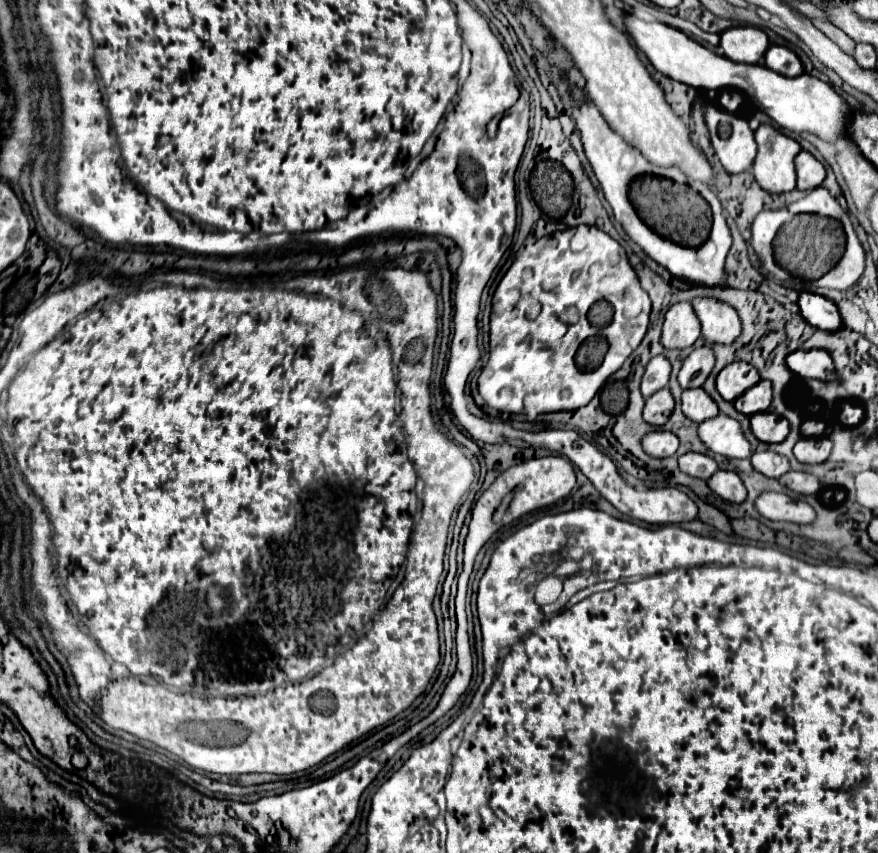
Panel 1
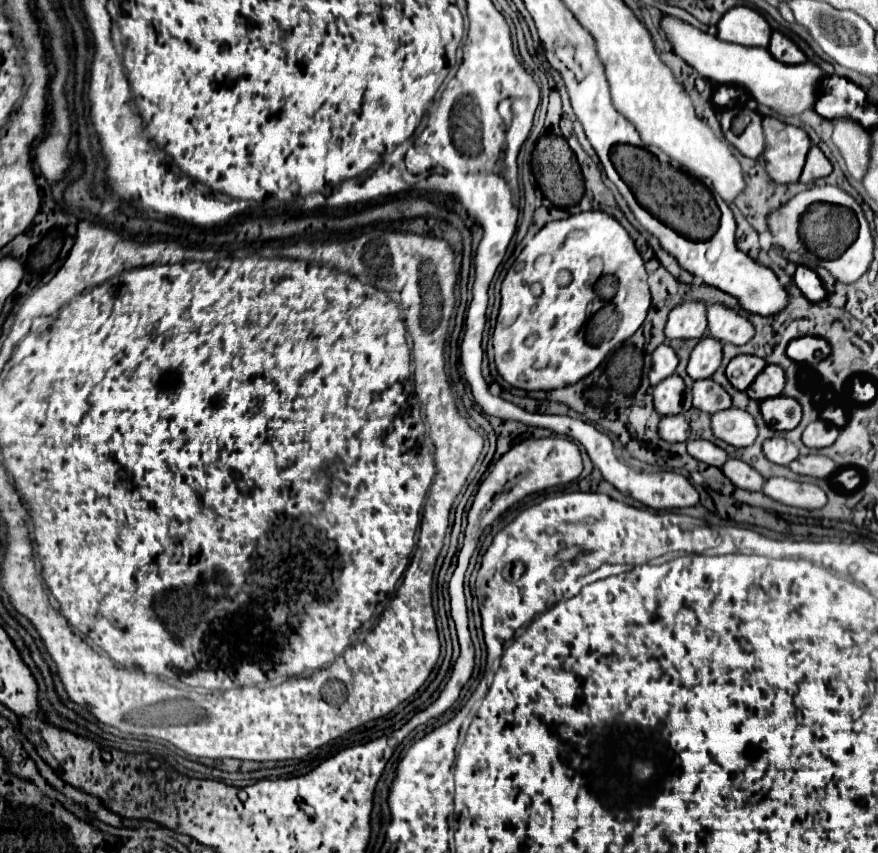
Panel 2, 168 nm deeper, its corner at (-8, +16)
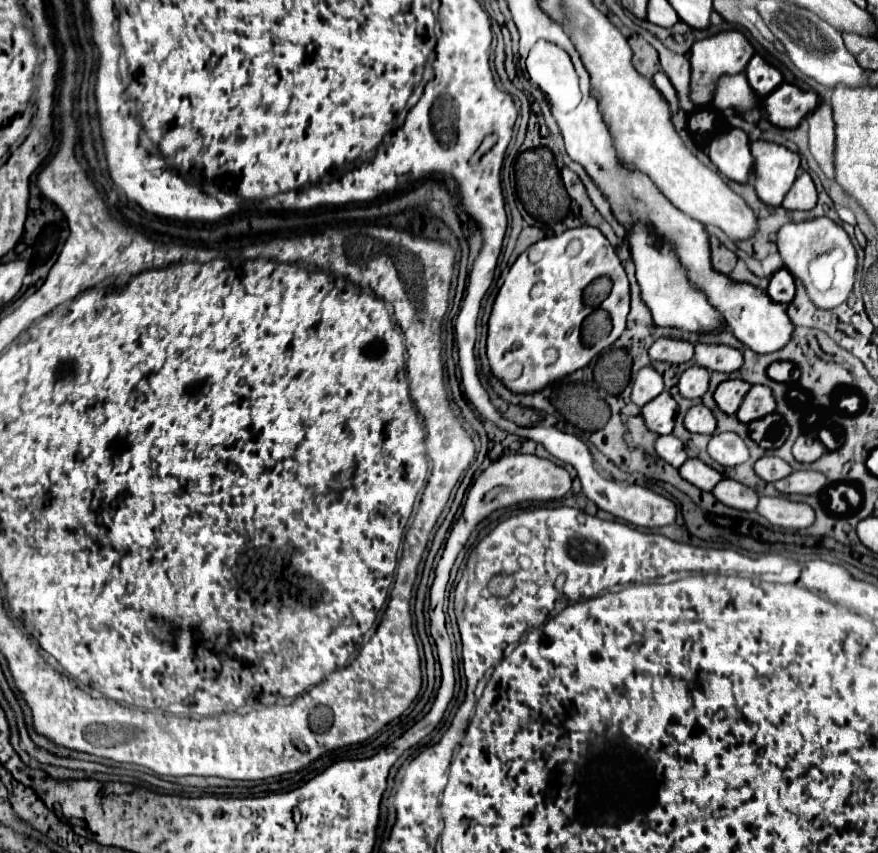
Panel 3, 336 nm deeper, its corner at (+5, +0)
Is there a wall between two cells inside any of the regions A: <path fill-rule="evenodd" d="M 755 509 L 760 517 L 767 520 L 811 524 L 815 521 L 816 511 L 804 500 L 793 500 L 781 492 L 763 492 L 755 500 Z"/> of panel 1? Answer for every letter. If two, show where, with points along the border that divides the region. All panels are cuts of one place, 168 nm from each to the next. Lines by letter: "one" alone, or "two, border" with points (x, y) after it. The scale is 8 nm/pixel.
A: one

